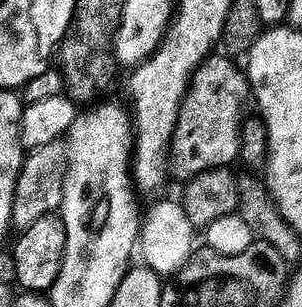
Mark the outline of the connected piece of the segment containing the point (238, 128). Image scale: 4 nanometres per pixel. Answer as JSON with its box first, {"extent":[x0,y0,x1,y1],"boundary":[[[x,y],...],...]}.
{"extent":[169,55,252,183],"boundary":[[[212,55],[200,63],[179,109],[169,150],[169,169],[183,183],[190,183],[195,177],[214,169],[234,166],[239,161],[239,140],[245,120],[243,108],[247,101],[249,105],[252,92],[246,72],[240,66],[238,69],[230,56],[219,56]]]}

